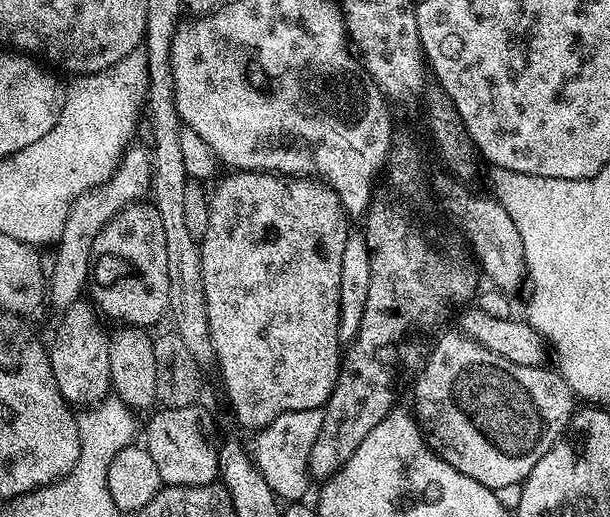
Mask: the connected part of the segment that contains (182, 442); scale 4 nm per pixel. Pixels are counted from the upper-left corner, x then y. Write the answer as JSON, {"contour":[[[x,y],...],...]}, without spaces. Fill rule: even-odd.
{"contour":[[[201,403],[179,408],[162,408],[146,424],[144,447],[156,462],[163,485],[204,486],[219,479],[219,441],[214,441],[214,420]]]}

